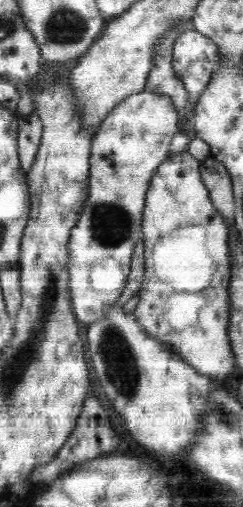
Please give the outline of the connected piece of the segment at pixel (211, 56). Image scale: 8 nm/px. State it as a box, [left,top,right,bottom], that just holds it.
[171,28,219,108]

